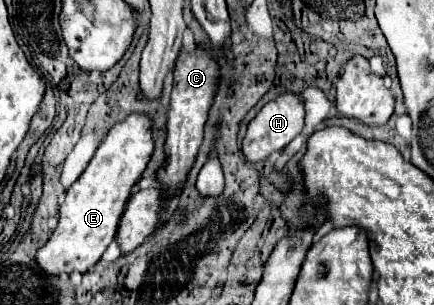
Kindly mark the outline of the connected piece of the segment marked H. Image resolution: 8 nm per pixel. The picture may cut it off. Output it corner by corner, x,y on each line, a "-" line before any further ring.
283,93
275,101
269,101
247,127
247,135
243,139
243,155
249,161
257,163
257,161
267,159
271,153
285,149
301,133
301,129
305,125
303,117
305,117
303,101
295,93

